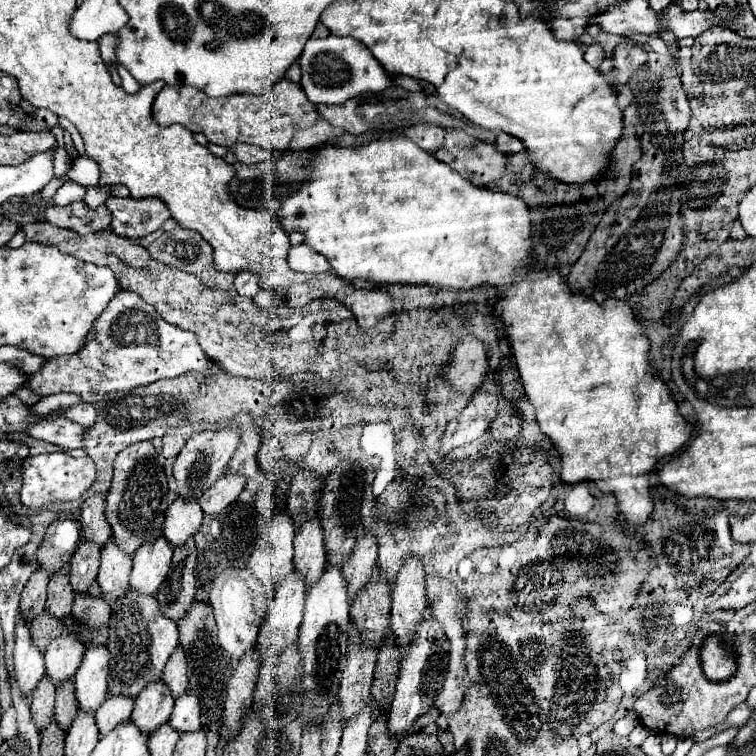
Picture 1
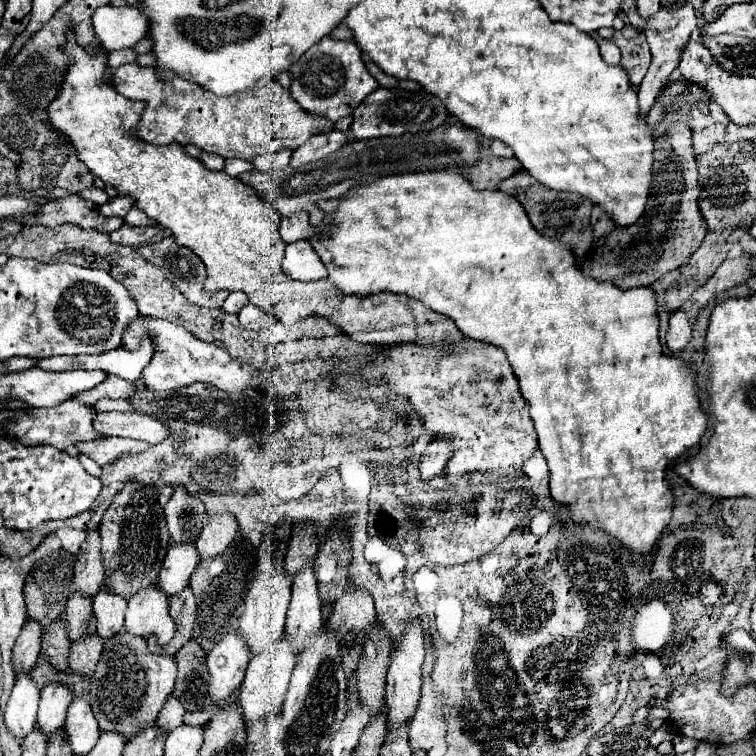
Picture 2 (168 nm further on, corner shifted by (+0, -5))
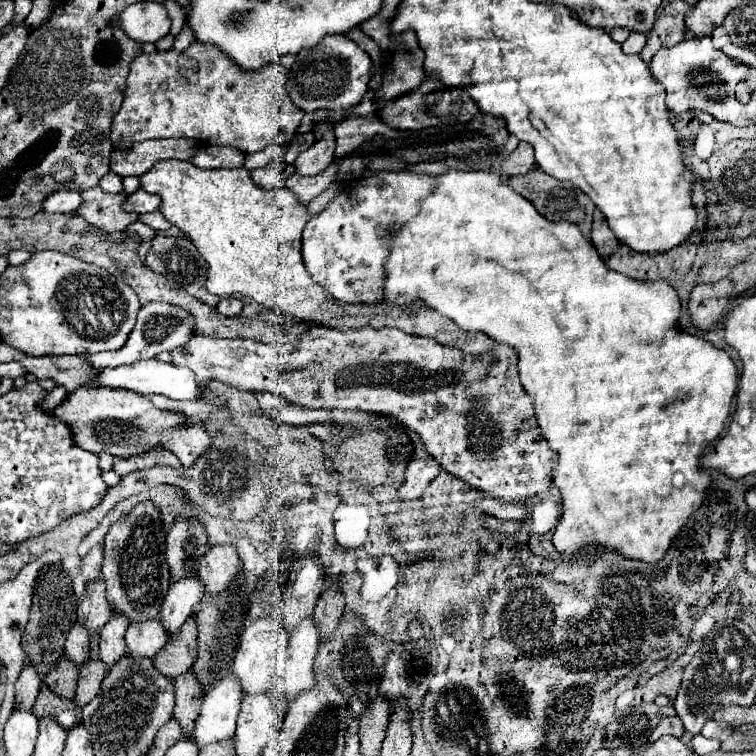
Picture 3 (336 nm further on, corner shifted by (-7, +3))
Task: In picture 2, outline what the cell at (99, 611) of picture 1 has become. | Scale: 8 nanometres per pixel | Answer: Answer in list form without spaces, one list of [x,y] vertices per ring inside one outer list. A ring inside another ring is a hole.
[[[85,634],[71,644],[69,650],[69,668],[77,674],[91,676],[95,672],[97,660],[103,650],[103,640],[99,634]]]

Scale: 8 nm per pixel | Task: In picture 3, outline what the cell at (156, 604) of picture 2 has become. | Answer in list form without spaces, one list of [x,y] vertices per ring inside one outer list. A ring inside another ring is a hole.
[[[148,620],[148,624],[128,626],[126,646],[132,658],[154,660],[166,642],[168,638],[164,636],[164,628],[160,628],[160,620]]]

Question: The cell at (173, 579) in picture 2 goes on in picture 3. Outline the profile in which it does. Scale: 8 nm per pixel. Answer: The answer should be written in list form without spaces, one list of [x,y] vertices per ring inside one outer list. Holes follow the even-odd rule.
[[[180,580],[180,584],[172,584],[170,590],[168,590],[168,596],[164,598],[164,604],[162,604],[162,610],[160,610],[160,622],[166,630],[166,634],[170,638],[178,636],[182,624],[186,622],[188,616],[192,616],[198,606],[200,606],[200,580]]]

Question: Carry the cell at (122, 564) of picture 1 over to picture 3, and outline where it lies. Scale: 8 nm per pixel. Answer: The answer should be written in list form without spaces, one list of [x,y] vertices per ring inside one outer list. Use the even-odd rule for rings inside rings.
[[[112,616],[108,624],[104,626],[104,632],[100,632],[100,660],[106,666],[106,672],[112,670],[114,664],[126,654],[124,634],[126,634],[128,622],[124,616]]]

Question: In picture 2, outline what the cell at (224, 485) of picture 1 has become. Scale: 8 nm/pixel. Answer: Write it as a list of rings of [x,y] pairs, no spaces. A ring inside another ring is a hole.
[[[219,512],[215,516],[207,518],[207,524],[203,526],[199,538],[197,538],[197,550],[201,558],[211,558],[217,554],[223,554],[225,548],[233,542],[237,532],[237,520],[229,512]]]

